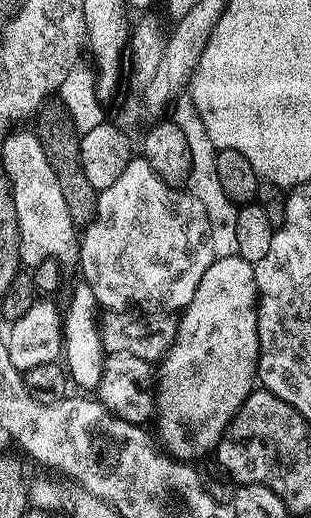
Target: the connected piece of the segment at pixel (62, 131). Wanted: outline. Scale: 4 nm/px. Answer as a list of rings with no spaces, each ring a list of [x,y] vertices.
[[[47,100],[38,109],[36,115],[36,133],[44,148],[44,156],[48,156],[48,164],[52,164],[52,172],[56,172],[56,180],[60,180],[60,192],[64,196],[64,204],[68,204],[68,216],[72,216],[75,227],[85,228],[96,216],[98,191],[88,184],[88,176],[84,176],[84,168],[80,164],[80,140],[78,132],[68,108],[59,100]]]

